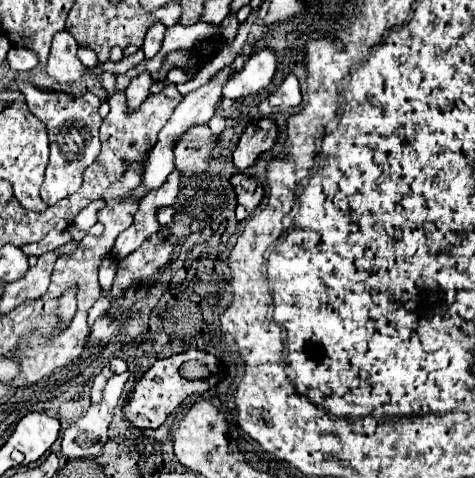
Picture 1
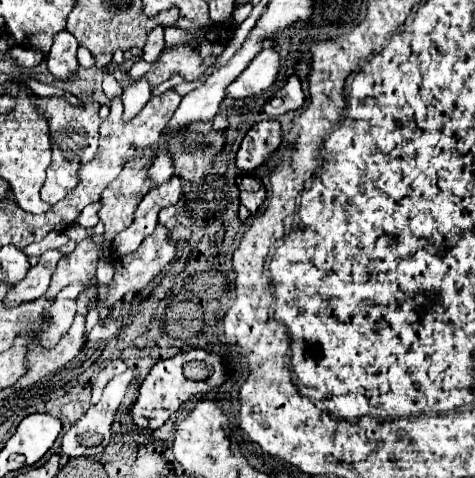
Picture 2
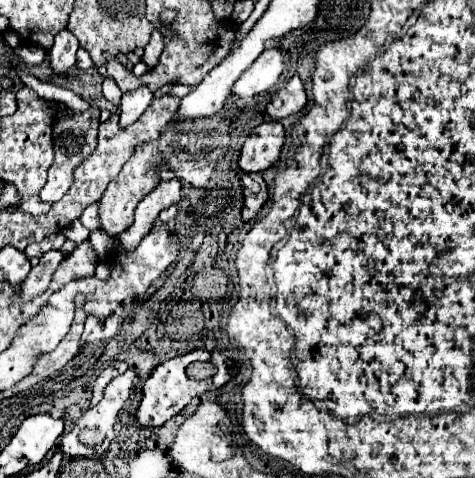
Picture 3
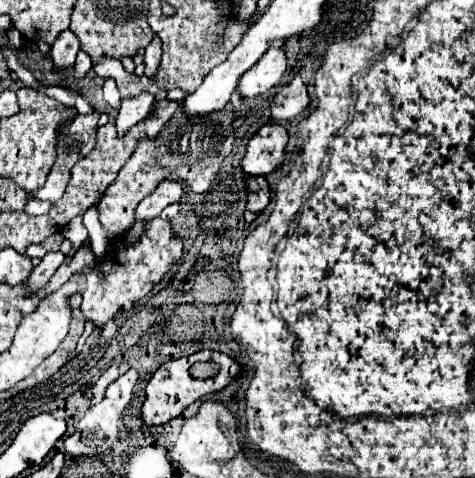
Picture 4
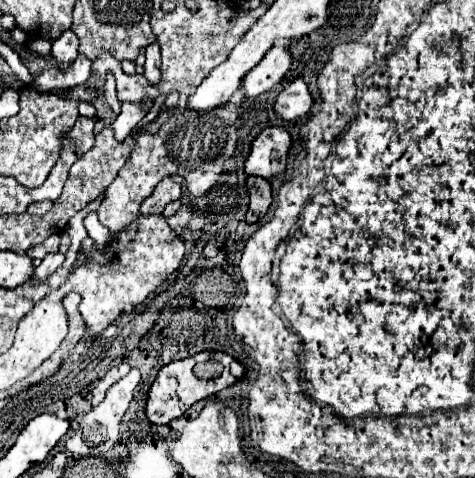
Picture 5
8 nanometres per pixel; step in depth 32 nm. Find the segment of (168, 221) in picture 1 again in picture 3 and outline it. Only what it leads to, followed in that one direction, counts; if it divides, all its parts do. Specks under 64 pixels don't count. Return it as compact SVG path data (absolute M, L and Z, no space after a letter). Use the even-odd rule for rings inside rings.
M174 204L162 210L159 214L160 220L166 223L170 230L175 228L175 217L178 213L178 210L178 205Z

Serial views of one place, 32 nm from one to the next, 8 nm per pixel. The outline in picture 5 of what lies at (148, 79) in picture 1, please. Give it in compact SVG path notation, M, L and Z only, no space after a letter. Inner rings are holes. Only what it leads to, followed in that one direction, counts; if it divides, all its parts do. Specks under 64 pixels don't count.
M144 100L144 104L128 104L124 102L121 104L121 112L117 116L114 124L116 136L120 136L118 140L124 140L122 136L130 134L132 129L142 120L152 107L152 102Z

